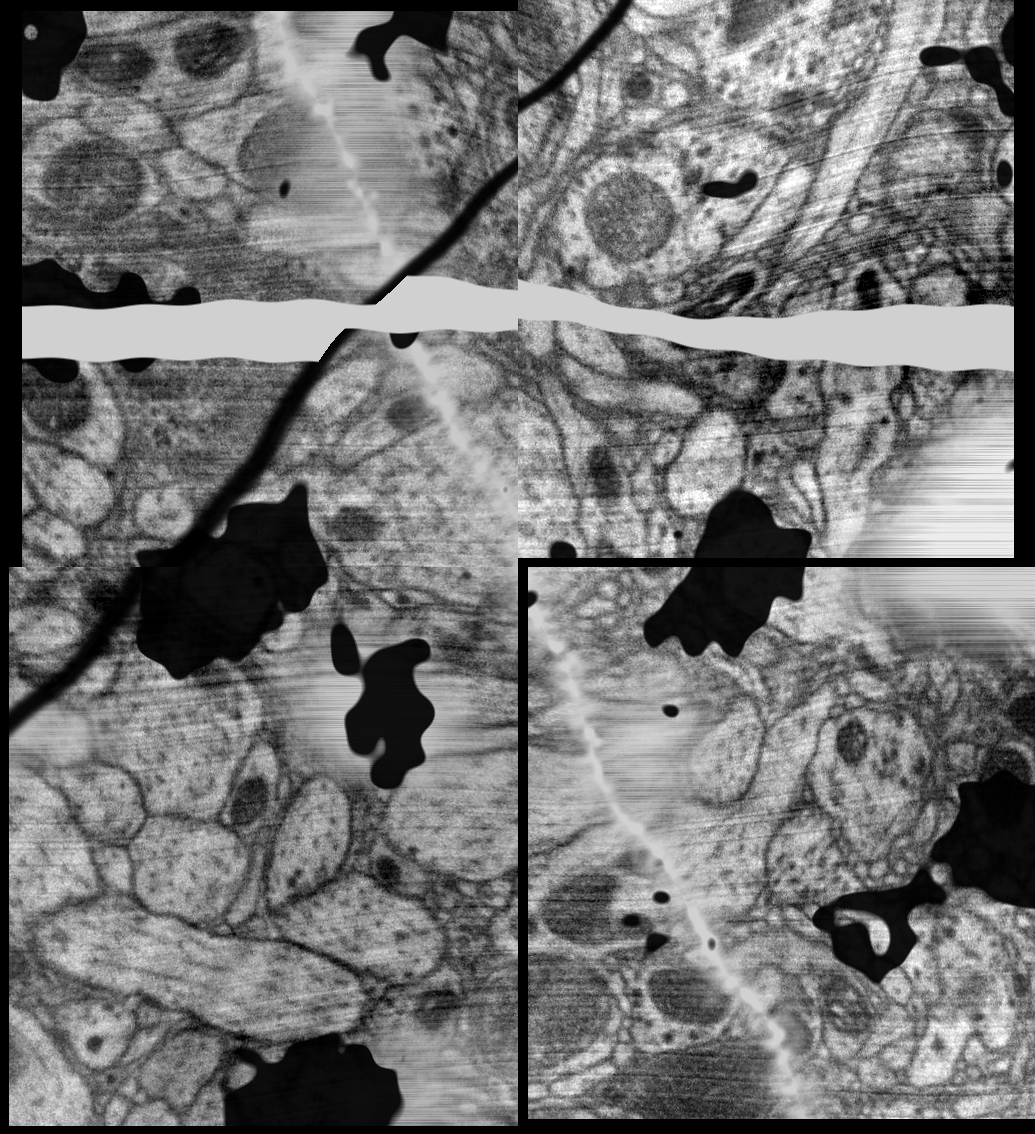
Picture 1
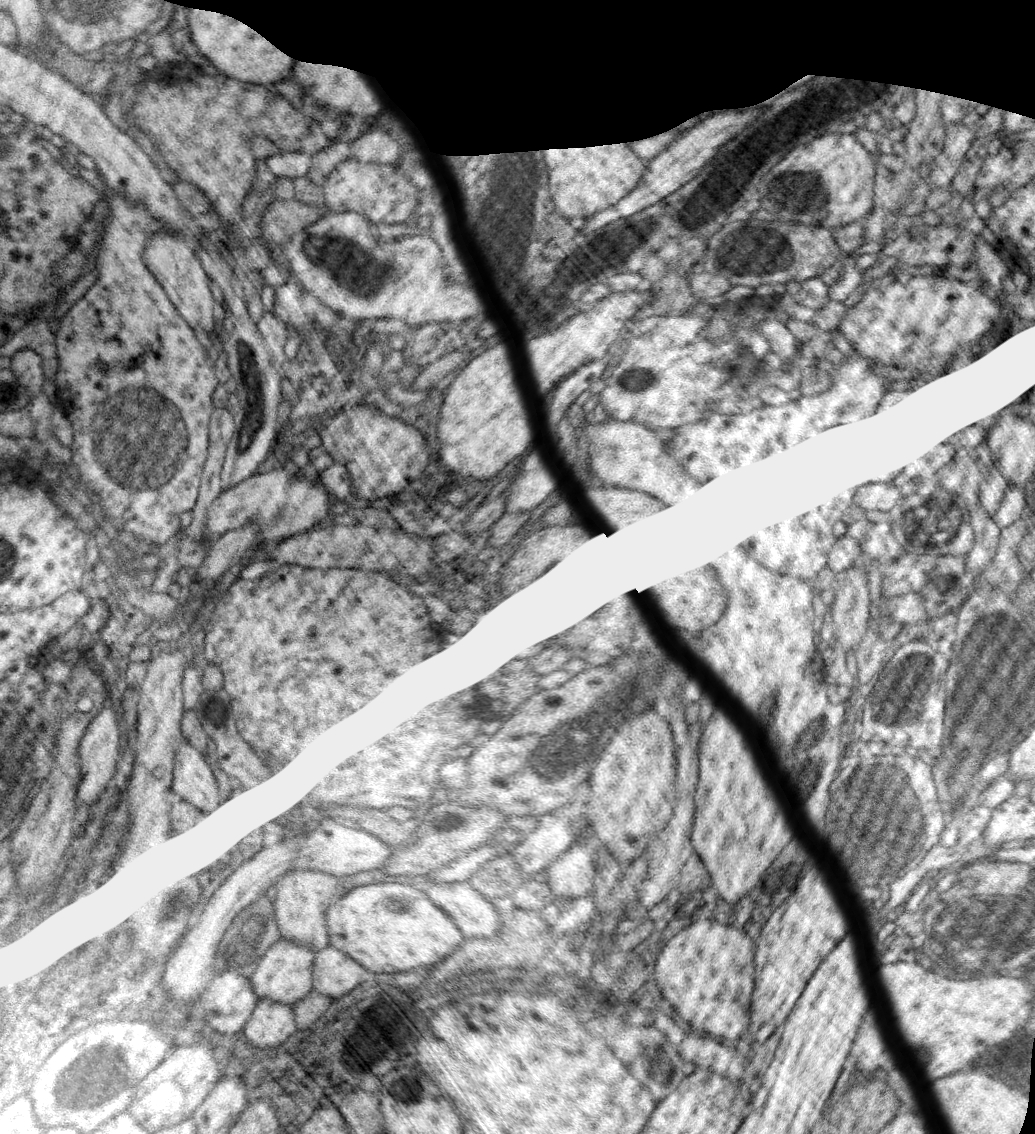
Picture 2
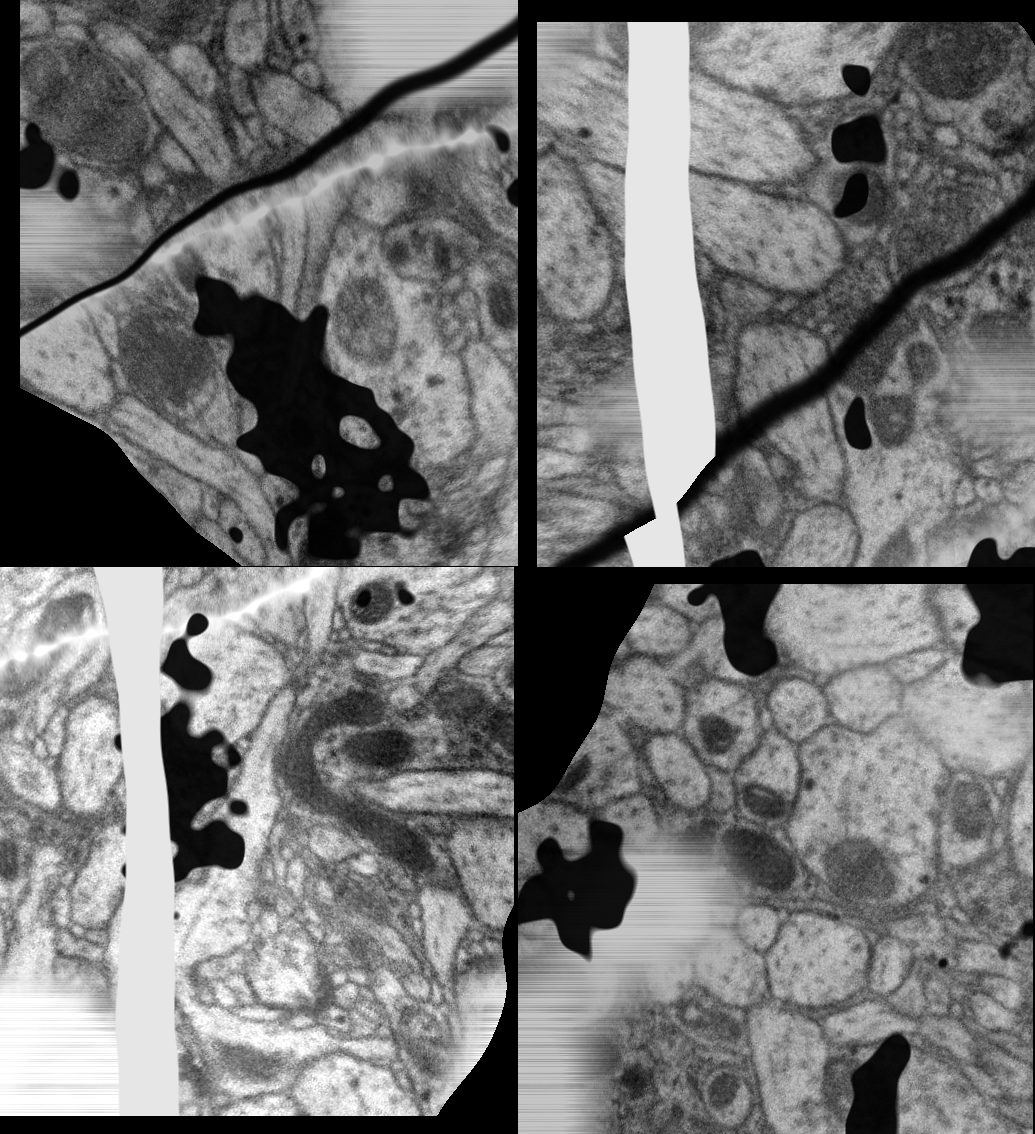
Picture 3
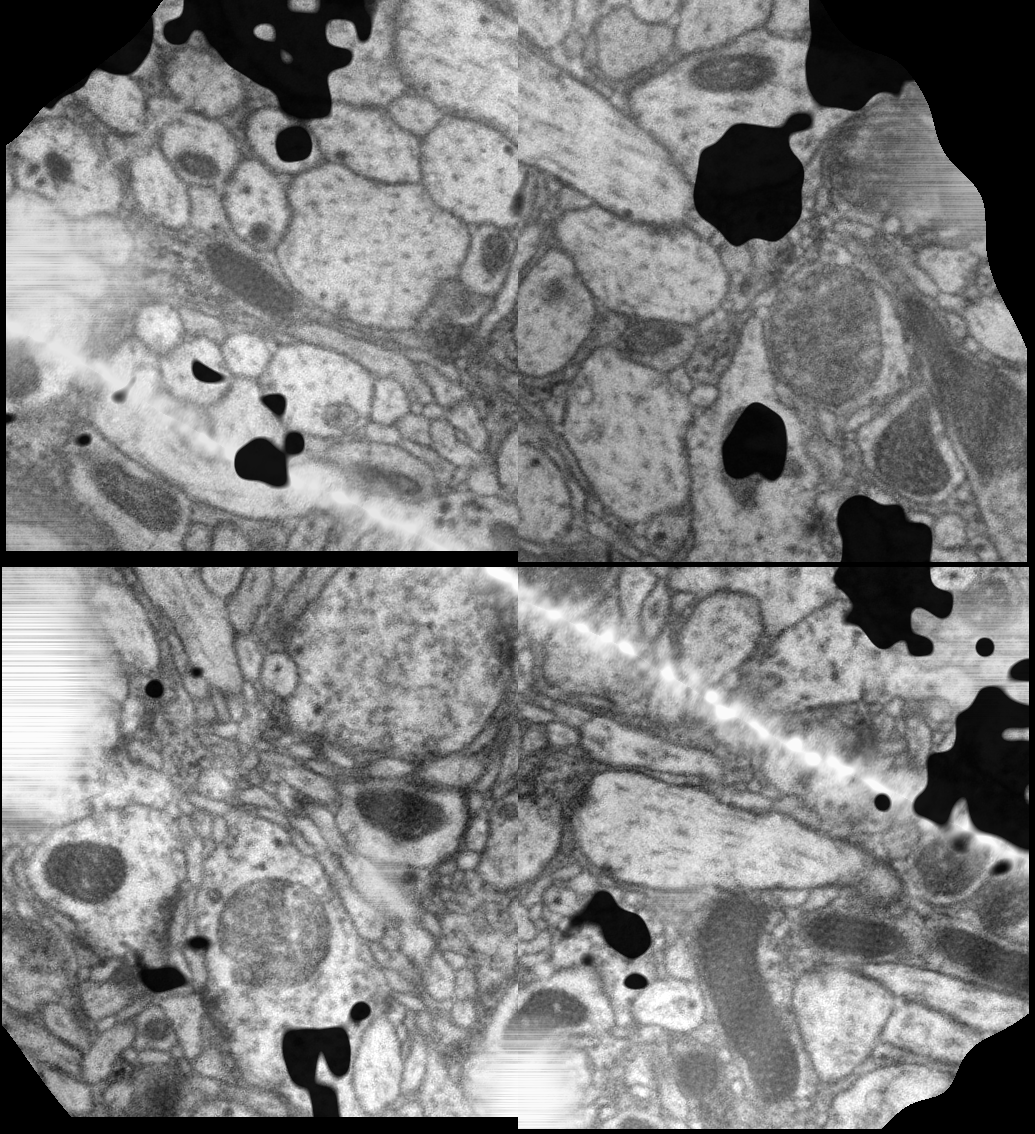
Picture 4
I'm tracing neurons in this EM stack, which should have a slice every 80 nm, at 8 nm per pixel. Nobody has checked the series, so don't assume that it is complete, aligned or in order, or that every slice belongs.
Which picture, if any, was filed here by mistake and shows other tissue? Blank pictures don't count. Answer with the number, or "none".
none

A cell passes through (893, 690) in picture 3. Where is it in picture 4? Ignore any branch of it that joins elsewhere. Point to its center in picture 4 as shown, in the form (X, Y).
(367, 139)

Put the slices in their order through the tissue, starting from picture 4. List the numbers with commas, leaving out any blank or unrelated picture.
4, 2, 1, 3

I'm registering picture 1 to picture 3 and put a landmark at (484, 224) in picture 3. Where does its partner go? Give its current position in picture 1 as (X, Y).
(666, 379)

